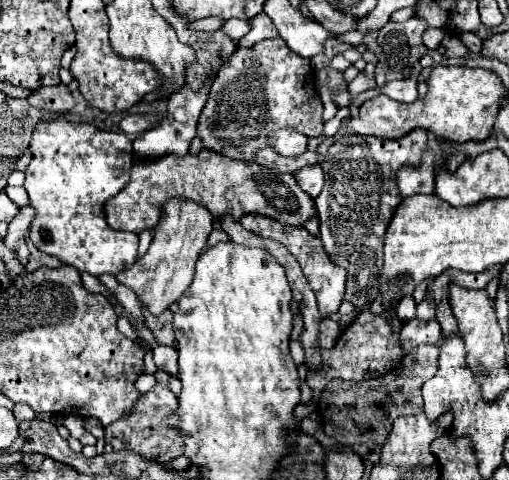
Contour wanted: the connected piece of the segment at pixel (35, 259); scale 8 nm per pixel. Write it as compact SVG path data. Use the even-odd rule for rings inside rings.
M27 238L26 240L30 256L28 264L25 266L28 272L34 272L40 268L40 266L48 266L48 268L58 268L62 265L62 262L55 256L48 255L36 248L34 244Z

